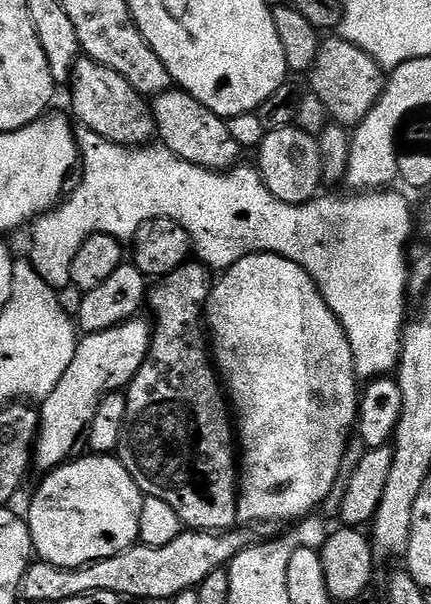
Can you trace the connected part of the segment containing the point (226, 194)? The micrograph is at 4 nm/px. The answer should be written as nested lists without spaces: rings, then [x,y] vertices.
[[[84,127],[78,128],[76,135],[77,145],[81,148],[79,180],[74,184],[72,193],[68,194],[57,208],[52,209],[50,213],[42,213],[31,225],[31,230],[33,229],[33,250],[27,253],[27,260],[35,267],[39,279],[43,279],[43,283],[47,283],[52,289],[58,291],[68,290],[70,288],[71,263],[74,261],[79,247],[83,247],[83,243],[91,235],[102,233],[118,239],[132,239],[139,231],[139,227],[143,227],[143,223],[147,223],[151,219],[170,217],[189,232],[189,238],[193,241],[193,253],[196,260],[200,261],[202,265],[208,265],[210,270],[227,270],[235,263],[239,263],[239,259],[247,259],[256,253],[274,253],[280,257],[291,259],[291,263],[299,263],[299,267],[303,267],[307,271],[307,275],[311,275],[311,279],[317,284],[317,290],[323,295],[327,307],[339,319],[339,323],[347,335],[347,343],[351,343],[353,369],[356,371],[358,378],[376,379],[392,374],[396,370],[401,358],[401,334],[407,324],[405,297],[407,298],[409,288],[410,270],[407,257],[405,261],[405,244],[409,241],[409,201],[404,197],[404,195],[406,196],[404,192],[401,192],[401,194],[389,193],[393,191],[357,191],[349,195],[353,197],[324,197],[324,195],[318,195],[302,205],[292,205],[291,203],[283,203],[283,199],[275,199],[275,195],[271,195],[271,191],[267,191],[267,187],[261,182],[261,174],[257,172],[252,164],[245,165],[246,163],[241,163],[228,171],[204,169],[195,163],[187,163],[183,159],[179,159],[179,155],[175,155],[160,143],[150,143],[133,148],[119,143],[111,143],[107,139],[103,139],[103,135],[95,135],[95,131]]]

